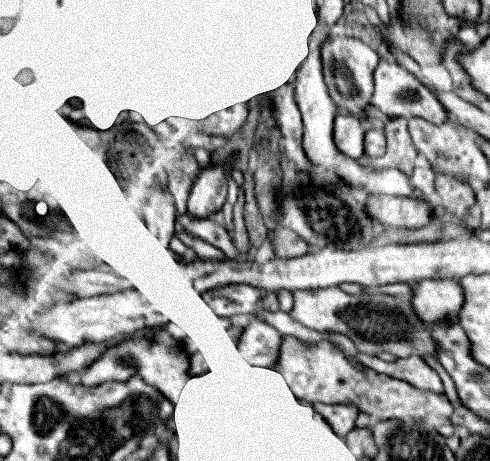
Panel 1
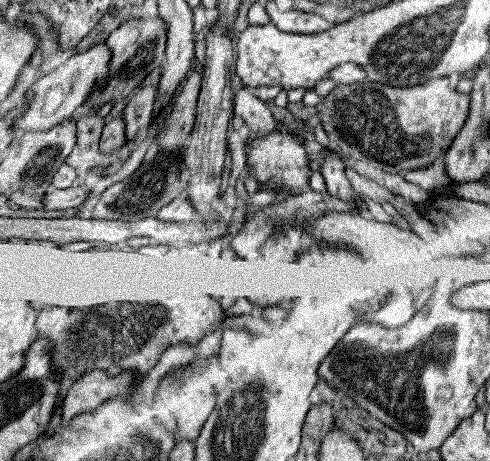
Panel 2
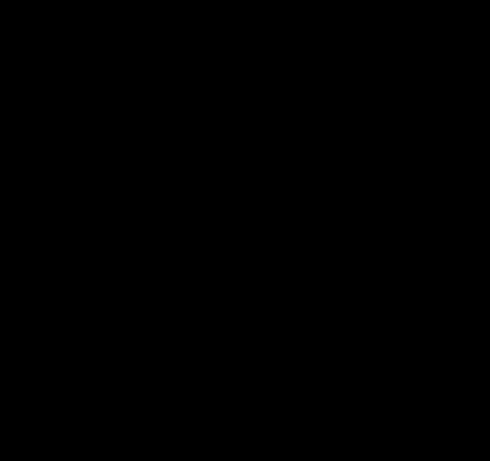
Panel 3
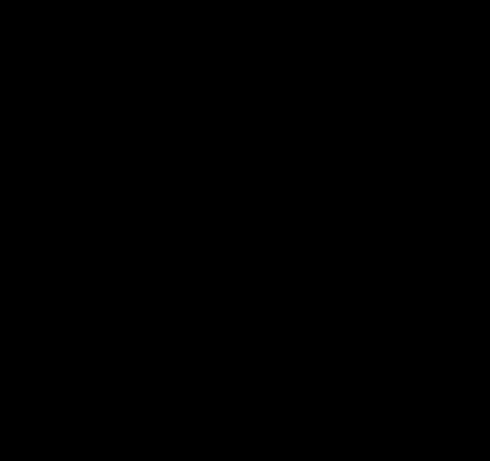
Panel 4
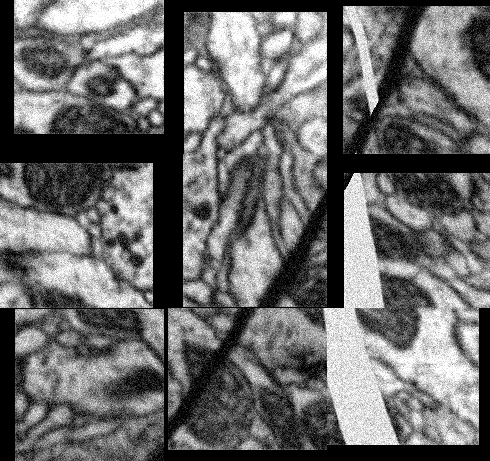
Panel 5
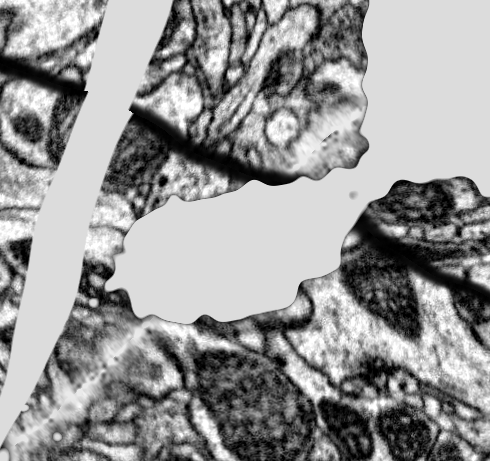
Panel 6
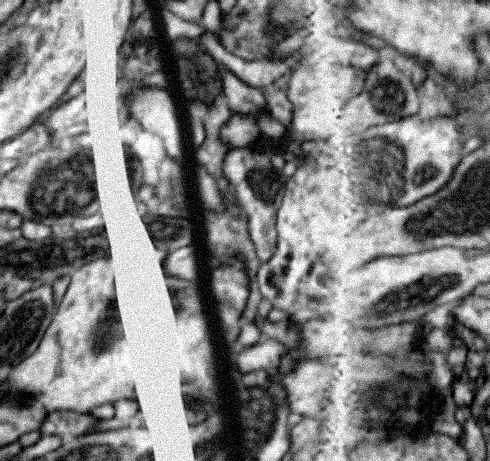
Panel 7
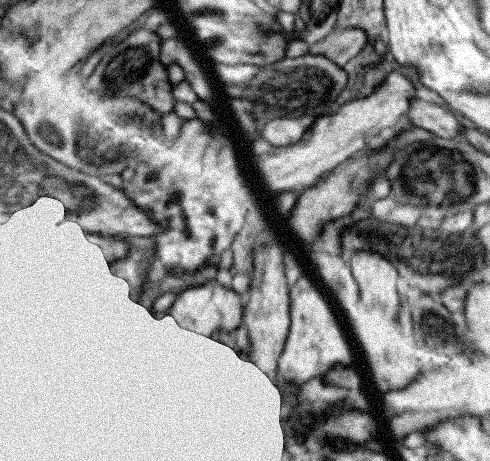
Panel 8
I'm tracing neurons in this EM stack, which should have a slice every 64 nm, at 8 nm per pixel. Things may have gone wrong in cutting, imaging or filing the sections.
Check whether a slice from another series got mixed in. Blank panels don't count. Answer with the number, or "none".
none

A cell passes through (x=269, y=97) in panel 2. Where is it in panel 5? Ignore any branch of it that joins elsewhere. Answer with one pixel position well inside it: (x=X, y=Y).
(x=188, y=144)

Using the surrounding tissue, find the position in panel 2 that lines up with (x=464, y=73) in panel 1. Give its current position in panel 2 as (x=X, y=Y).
(x=18, y=65)

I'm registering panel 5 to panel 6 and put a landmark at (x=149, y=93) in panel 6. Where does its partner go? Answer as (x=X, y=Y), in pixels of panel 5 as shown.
(x=155, y=54)

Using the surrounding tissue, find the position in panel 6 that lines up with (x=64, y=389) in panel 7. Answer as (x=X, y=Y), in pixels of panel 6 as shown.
(x=423, y=352)

